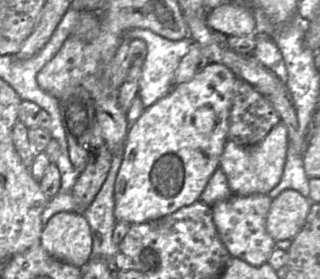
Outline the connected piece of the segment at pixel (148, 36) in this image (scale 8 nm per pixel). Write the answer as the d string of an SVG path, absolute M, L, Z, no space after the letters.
M133 28L126 31L123 34L123 38L127 38L129 40L141 39L147 46L147 54L142 64L142 73L139 80L138 91L138 96L141 98L143 106L146 109L173 89L175 71L181 59L189 52L193 41L190 36L181 40L172 41L154 33L151 30L141 28Z

